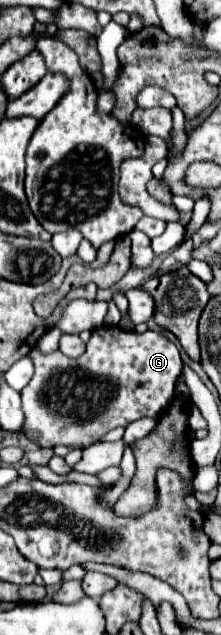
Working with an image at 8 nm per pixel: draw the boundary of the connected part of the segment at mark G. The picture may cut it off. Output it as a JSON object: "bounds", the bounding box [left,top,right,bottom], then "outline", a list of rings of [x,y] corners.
{"bounds":[22,327,182,447],"outline":[[[98,327],[92,331],[86,353],[78,359],[70,359],[60,351],[42,355],[36,349],[32,349],[30,357],[34,361],[36,373],[32,381],[22,389],[22,407],[26,415],[22,433],[26,433],[40,447],[90,447],[92,443],[98,443],[108,431],[124,423],[132,423],[142,417],[158,417],[168,407],[168,401],[174,397],[174,381],[176,375],[180,375],[182,371],[178,347],[166,335],[150,329],[138,335],[134,331],[122,331],[118,327]]]}

